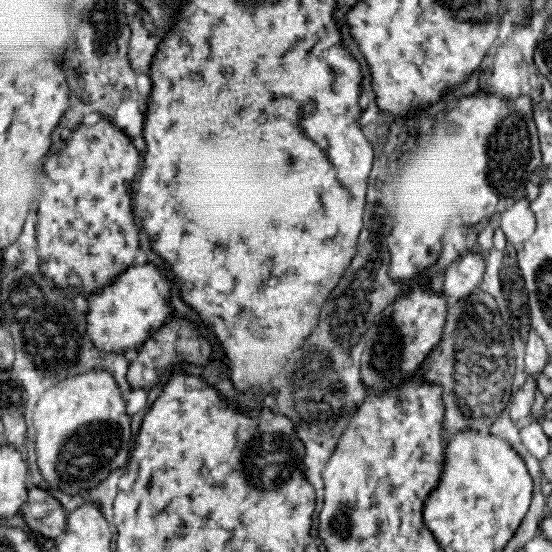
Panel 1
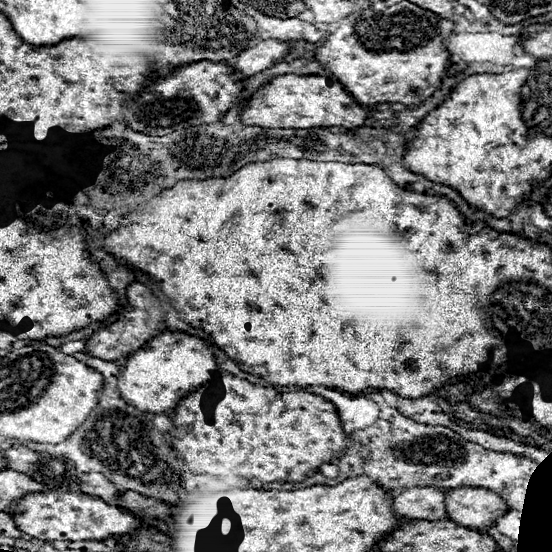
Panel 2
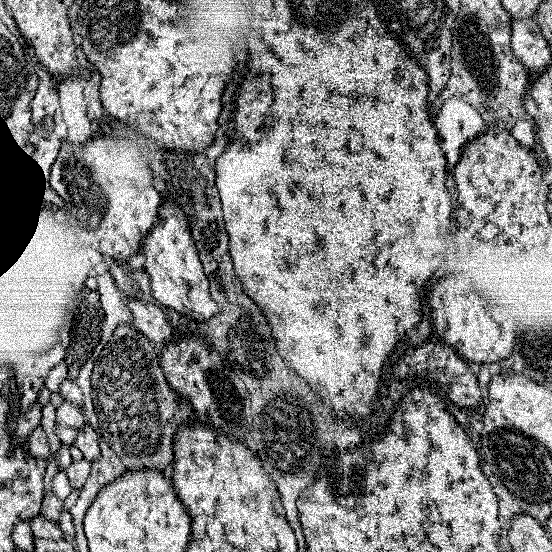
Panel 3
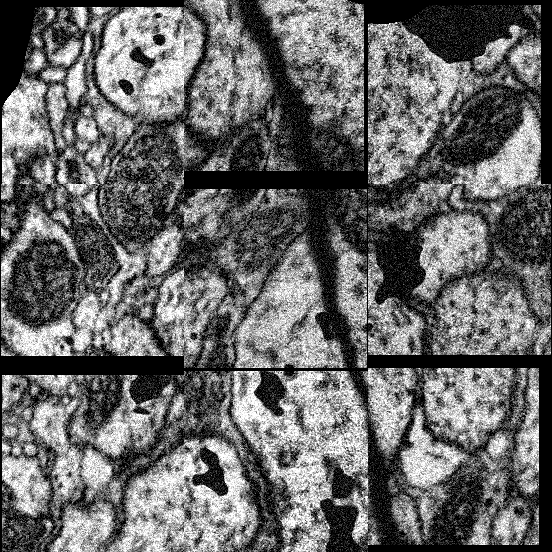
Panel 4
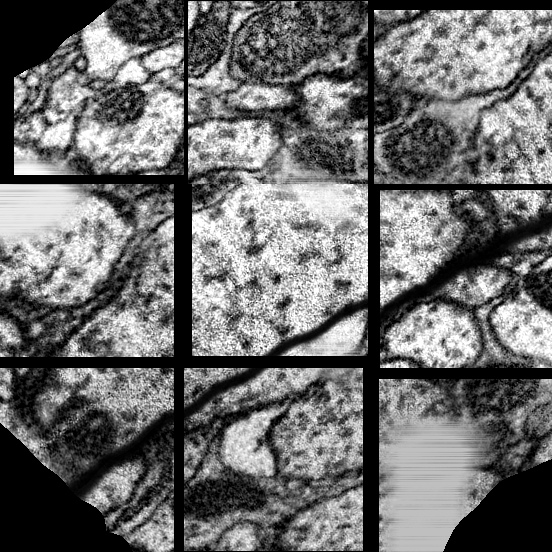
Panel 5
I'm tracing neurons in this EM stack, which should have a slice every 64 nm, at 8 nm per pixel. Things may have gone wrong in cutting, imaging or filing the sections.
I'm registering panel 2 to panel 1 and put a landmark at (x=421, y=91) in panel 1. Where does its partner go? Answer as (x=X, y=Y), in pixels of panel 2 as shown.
(x=444, y=129)

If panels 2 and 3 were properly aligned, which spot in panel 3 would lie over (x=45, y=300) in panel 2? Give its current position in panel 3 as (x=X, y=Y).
(x=435, y=451)

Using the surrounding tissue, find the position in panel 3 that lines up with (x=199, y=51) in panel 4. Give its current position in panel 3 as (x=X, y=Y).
(x=183, y=523)

